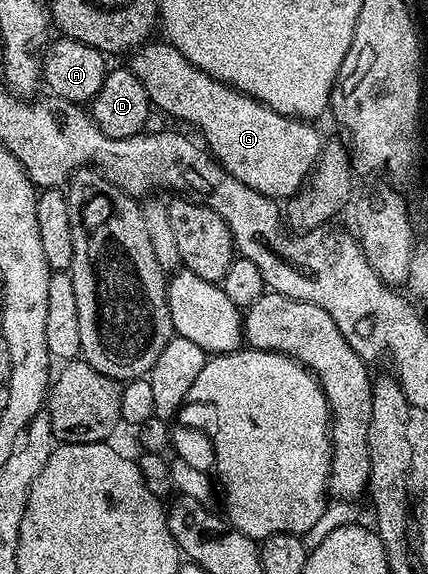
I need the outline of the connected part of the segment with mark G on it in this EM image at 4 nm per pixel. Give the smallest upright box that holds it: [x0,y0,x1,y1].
[129,42,325,198]

